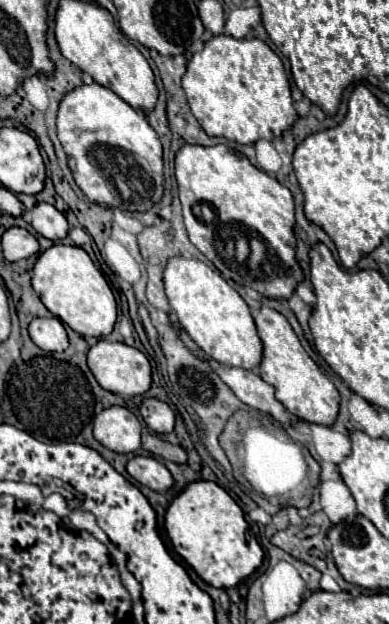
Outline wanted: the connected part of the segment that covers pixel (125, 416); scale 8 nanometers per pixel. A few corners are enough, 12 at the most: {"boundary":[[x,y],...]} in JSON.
{"boundary":[[124,406],[94,418],[94,438],[114,452],[140,448],[140,422]]}

